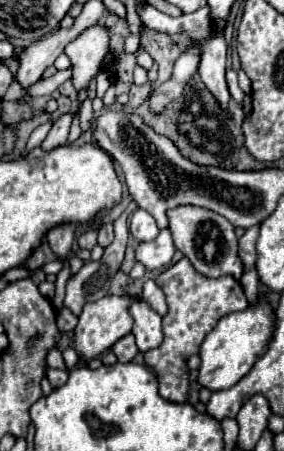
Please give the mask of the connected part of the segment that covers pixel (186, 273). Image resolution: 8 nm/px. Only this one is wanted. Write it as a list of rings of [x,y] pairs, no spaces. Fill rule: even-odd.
[[[187,257],[171,265],[163,271],[155,283],[163,289],[169,305],[167,317],[163,317],[163,343],[159,349],[151,349],[145,353],[145,363],[157,371],[159,377],[159,393],[167,401],[185,403],[187,401],[187,365],[185,357],[199,351],[205,335],[217,325],[217,321],[233,311],[243,311],[249,307],[243,287],[233,277],[205,277],[197,273]],[[239,283],[239,285],[237,285]]]

